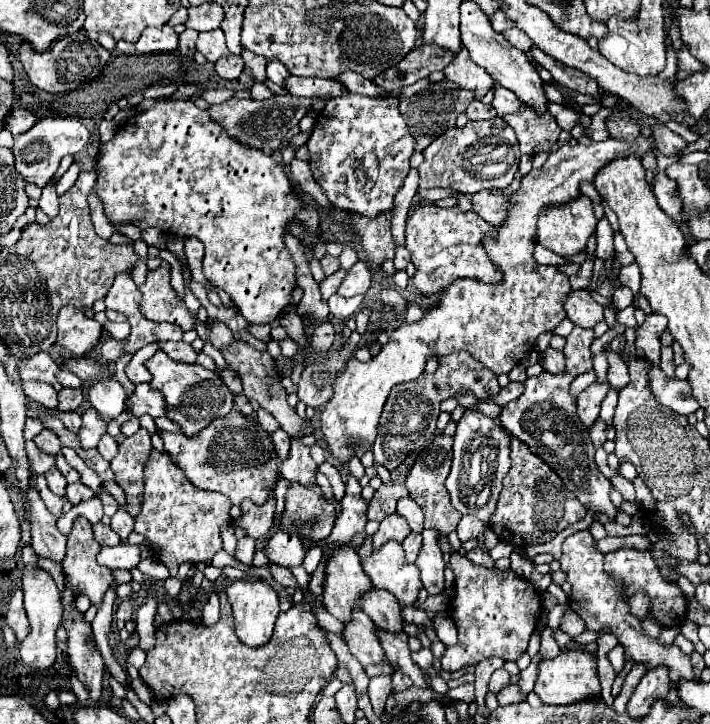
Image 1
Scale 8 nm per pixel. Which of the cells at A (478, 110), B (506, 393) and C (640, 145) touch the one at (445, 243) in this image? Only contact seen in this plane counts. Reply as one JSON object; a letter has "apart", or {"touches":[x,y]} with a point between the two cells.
{"A":"apart","B":"apart","C":{"touches":[490,261]}}

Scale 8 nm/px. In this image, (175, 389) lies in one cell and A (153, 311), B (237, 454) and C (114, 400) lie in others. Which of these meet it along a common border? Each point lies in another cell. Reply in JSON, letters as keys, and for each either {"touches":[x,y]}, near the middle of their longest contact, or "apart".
{"A":"apart","B":{"touches":[207,425]},"C":"apart"}

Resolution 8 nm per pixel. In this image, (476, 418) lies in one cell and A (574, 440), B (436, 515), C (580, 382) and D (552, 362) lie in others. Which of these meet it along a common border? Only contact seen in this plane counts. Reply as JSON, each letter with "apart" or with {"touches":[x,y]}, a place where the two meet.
{"A":{"touches":[503,427]},"B":{"touches":[446,478]},"C":"apart","D":"apart"}

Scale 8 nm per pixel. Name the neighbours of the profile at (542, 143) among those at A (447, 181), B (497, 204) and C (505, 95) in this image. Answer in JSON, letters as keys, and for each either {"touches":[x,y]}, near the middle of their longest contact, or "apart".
{"A":{"touches":[514,133]},"B":"apart","C":{"touches":[510,114]}}

